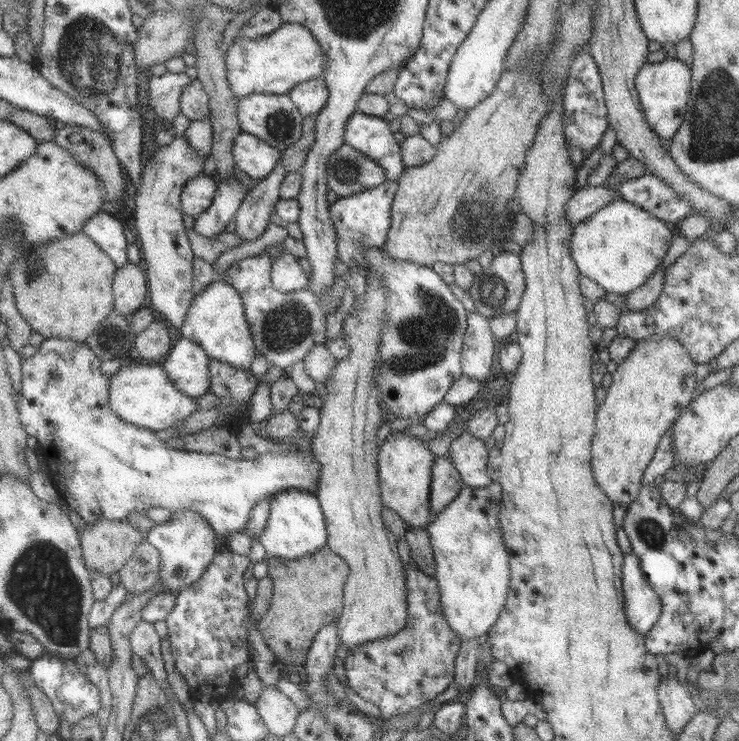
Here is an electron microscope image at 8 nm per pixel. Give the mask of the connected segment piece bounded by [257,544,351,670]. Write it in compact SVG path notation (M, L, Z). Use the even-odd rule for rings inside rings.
M329 544L312 555L295 560L269 557L267 561L274 580L274 599L257 628L264 633L267 644L286 670L295 666L303 668L317 634L327 624L338 622L343 615L345 584L351 574L349 563L334 553Z

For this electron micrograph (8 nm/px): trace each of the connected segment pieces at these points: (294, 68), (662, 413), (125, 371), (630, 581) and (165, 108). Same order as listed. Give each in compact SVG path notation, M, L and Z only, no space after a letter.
M284 23L273 34L261 38L236 37L226 52L228 79L237 98L257 93L289 95L298 84L313 78L325 79L327 60L323 45L301 23Z
M652 335L646 340L635 342L635 348L612 372L605 399L595 411L595 433L591 437L591 472L597 486L605 492L613 505L625 506L635 500L643 472L653 458L657 442L681 410L695 398L698 383L695 381L695 365L679 342L667 336Z
M135 357L130 365L120 367L115 375L111 375L109 397L111 409L121 416L121 420L152 431L176 428L199 410L197 399L176 388L165 366L151 366L151 363L140 362Z
M633 552L623 555L621 578L627 624L635 632L647 634L660 615L659 596L647 584L639 566L639 558Z
M167 70L162 76L152 76L148 84L149 104L155 112L154 118L162 124L172 122L177 114L182 113L182 95L185 86L193 82L185 73Z

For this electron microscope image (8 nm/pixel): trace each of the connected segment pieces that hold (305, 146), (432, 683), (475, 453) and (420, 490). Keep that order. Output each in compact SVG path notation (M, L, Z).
M305 117L303 135L282 153L283 164L285 164L287 172L293 173L302 170L311 149L315 146L315 141L317 141L317 118Z
M413 560L405 564L405 589L408 620L401 631L391 636L348 648L344 659L347 683L365 700L374 702L383 712L382 718L401 716L431 702L454 681L454 660L460 639L441 612L441 594L433 577L417 569Z
M462 432L450 442L447 454L464 485L481 488L490 483L485 467L489 452L483 441Z
M402 432L390 433L381 445L379 476L385 506L395 510L408 528L425 529L431 521L429 494L431 492L433 456L427 442Z

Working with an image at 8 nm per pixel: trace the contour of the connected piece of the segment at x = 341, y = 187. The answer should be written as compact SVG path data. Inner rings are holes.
M343 144L329 156L329 187L340 197L359 194L387 181L385 168L351 144Z

